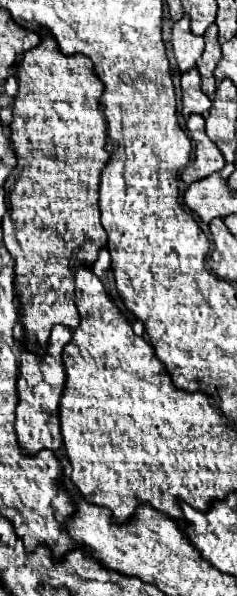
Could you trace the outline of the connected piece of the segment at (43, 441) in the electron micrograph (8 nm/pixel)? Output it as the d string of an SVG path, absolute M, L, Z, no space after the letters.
M55 325L49 337L47 351L43 355L37 355L25 347L21 341L21 367L19 367L19 379L17 379L17 437L27 453L39 453L41 449L59 449L63 443L61 431L59 431L59 397L65 385L65 369L61 361L63 347L71 341L73 331L65 325Z

